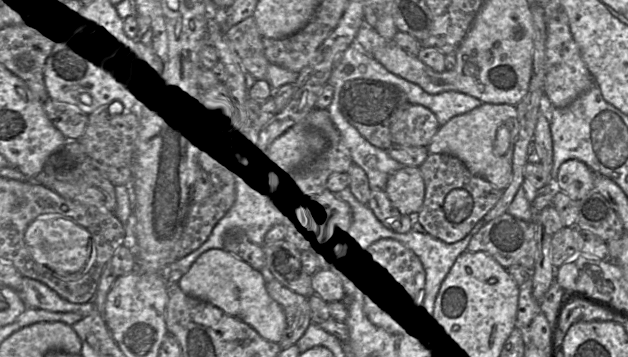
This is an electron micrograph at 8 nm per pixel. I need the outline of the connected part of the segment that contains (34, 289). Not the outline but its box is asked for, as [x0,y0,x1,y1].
[18,277,95,317]

